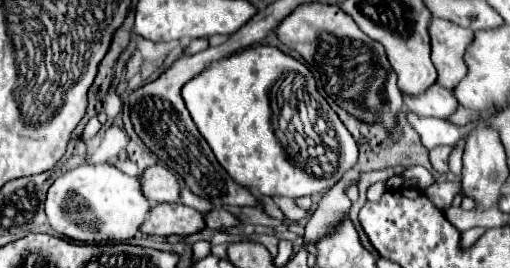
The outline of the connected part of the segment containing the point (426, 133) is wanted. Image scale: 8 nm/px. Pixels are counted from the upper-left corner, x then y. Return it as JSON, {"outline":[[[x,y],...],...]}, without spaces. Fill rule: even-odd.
{"outline":[[[406,111],[406,117],[408,117],[412,127],[420,133],[422,143],[428,149],[438,145],[454,146],[458,143],[460,137],[466,137],[472,131],[472,127],[476,125],[476,121],[472,121],[466,127],[456,127],[456,125],[452,125],[448,121],[438,118],[420,117],[420,115],[412,113],[412,111]]]}

